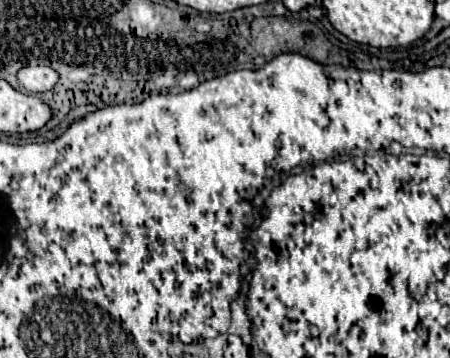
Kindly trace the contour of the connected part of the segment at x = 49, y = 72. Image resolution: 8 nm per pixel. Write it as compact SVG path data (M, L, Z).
M24 67L18 71L18 81L30 93L44 93L56 85L58 73L50 67Z

